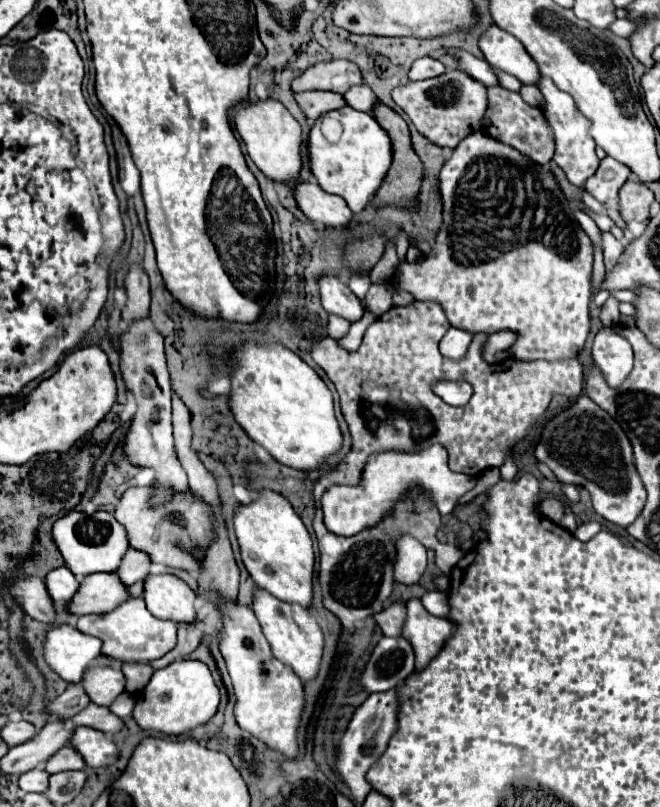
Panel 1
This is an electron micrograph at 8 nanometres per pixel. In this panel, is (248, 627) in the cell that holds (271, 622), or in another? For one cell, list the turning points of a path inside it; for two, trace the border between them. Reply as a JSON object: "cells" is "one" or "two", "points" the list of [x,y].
{"cells":"two","points":[[251,607],[260,623],[266,640],[270,643],[272,654],[289,669],[292,669],[292,672],[296,673],[296,676],[303,684]]}

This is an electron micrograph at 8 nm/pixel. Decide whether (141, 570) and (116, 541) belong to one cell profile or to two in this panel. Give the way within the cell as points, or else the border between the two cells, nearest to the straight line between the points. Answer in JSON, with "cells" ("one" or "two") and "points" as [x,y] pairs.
{"cells":"two","points":[[117,573],[121,566],[121,559],[124,558],[126,552],[129,549],[131,549]]}

